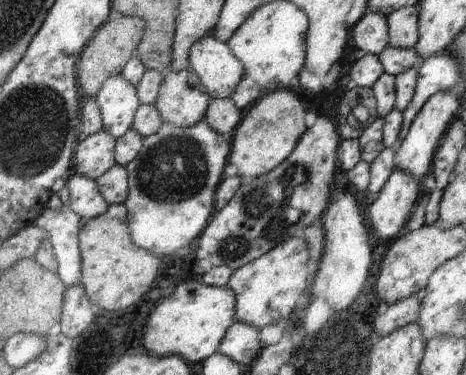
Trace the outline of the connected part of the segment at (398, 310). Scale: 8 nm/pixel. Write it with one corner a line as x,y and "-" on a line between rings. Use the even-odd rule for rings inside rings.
422,294
407,297
389,305
384,313
374,319
374,330
383,337
393,334
411,323
417,323
422,312

